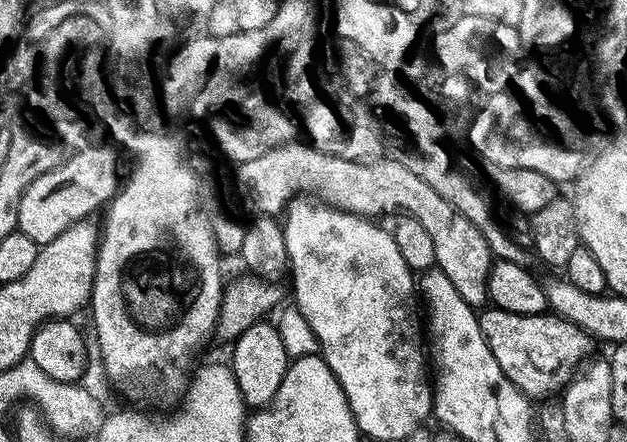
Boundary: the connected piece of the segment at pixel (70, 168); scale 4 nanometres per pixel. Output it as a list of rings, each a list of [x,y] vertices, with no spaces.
[[[108,146],[81,147],[71,153],[61,165],[31,182],[30,188],[23,194],[19,204],[17,229],[21,230],[24,235],[30,236],[39,246],[49,243],[50,240],[61,235],[66,228],[89,219],[98,208],[111,203],[119,188],[117,154]]]

